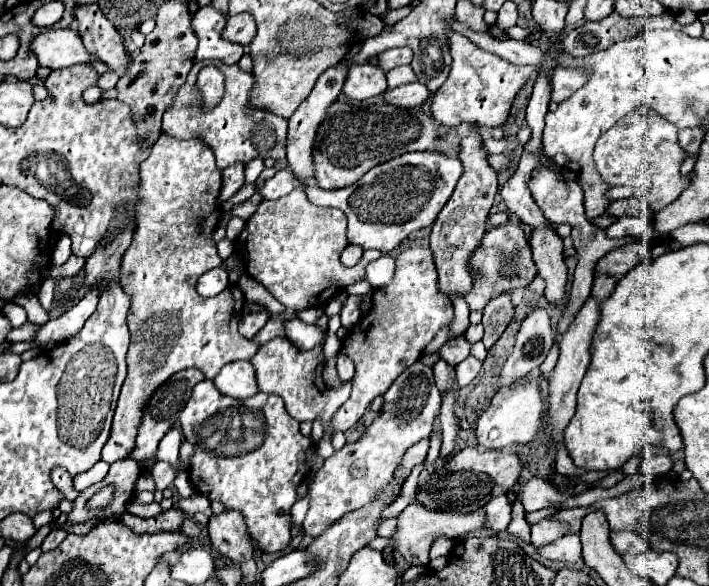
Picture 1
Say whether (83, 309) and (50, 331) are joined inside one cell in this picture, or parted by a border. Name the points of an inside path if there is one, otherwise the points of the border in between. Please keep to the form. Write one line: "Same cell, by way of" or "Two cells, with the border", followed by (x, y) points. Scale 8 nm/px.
Same cell, by way of (59, 326)

